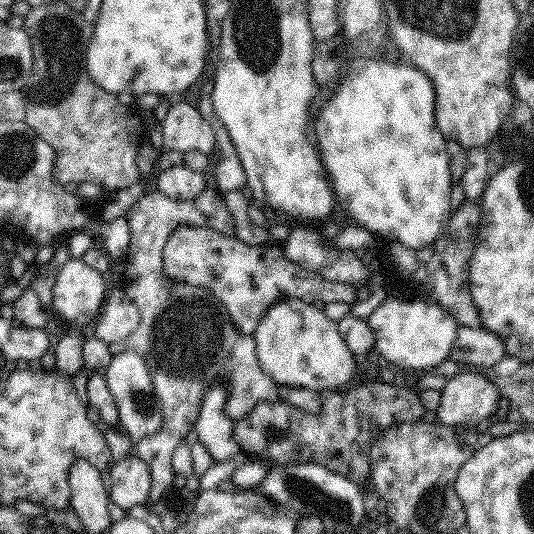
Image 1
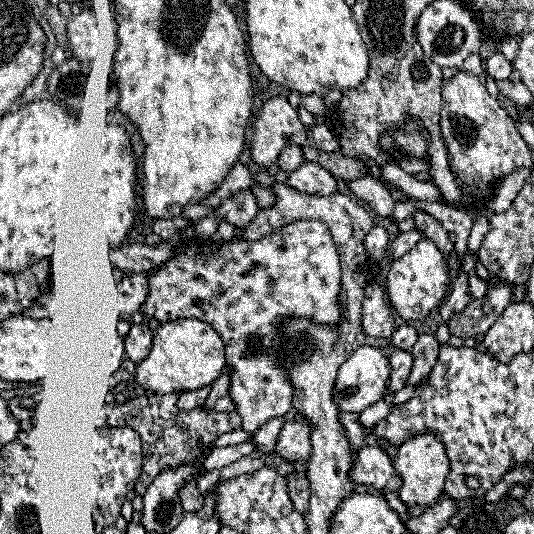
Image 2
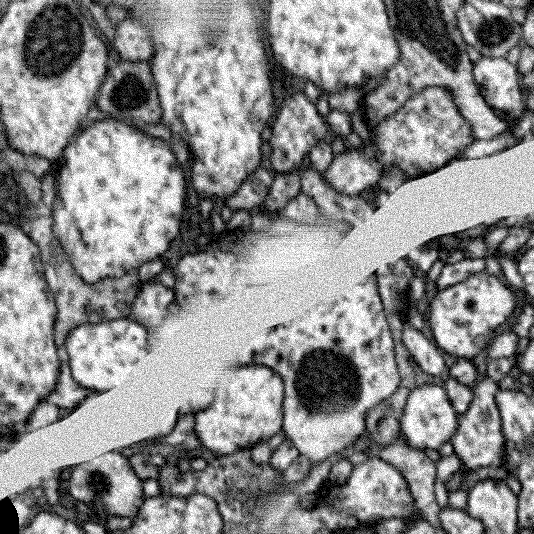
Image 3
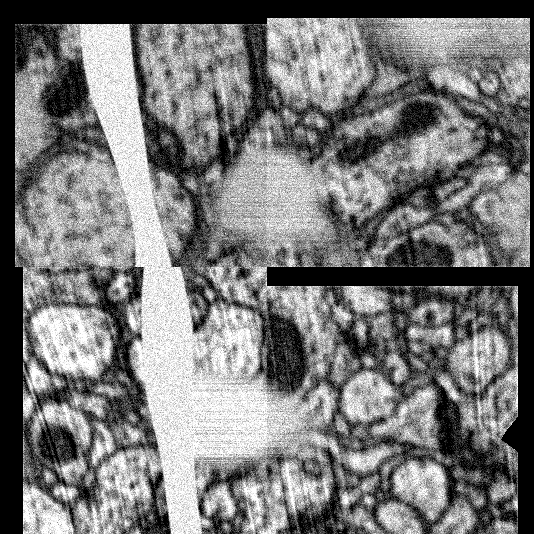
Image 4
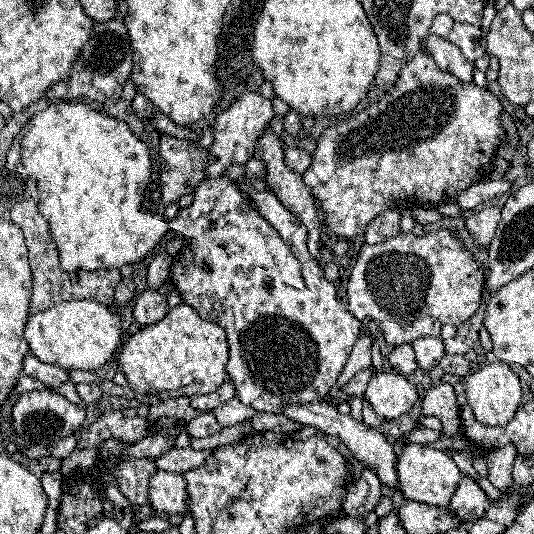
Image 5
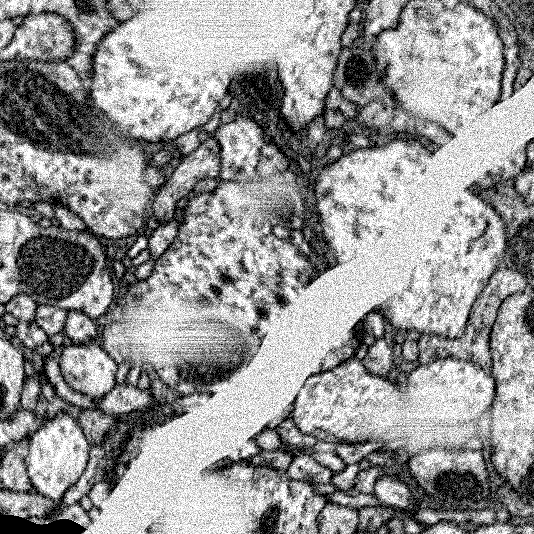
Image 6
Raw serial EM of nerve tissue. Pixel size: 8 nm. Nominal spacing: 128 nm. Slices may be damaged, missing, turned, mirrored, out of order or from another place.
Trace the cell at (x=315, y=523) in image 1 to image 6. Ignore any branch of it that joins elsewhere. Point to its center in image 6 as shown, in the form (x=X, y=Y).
(x=336, y=524)

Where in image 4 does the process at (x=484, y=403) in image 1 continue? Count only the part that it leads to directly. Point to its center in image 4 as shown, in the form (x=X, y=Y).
(x=61, y=438)

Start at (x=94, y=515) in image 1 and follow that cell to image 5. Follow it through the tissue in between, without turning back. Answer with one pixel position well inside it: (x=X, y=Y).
(x=426, y=475)

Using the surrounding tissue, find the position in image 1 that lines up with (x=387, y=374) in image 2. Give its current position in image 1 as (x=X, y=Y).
(x=104, y=385)

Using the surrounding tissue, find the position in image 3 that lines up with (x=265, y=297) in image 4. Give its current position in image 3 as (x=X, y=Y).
(x=280, y=347)

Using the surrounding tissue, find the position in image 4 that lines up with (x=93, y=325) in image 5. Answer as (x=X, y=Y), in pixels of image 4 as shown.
(x=88, y=324)

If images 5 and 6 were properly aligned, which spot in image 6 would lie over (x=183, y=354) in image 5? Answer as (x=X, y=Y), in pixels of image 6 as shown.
(x=340, y=406)

